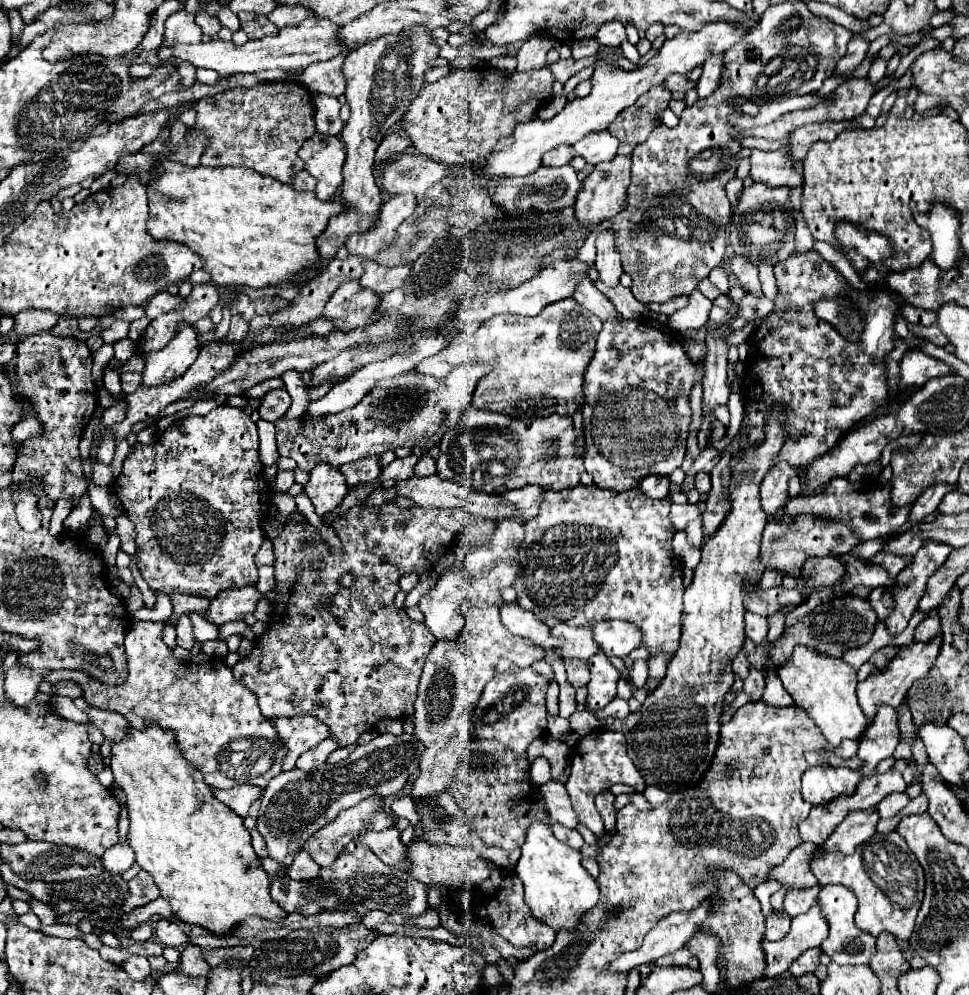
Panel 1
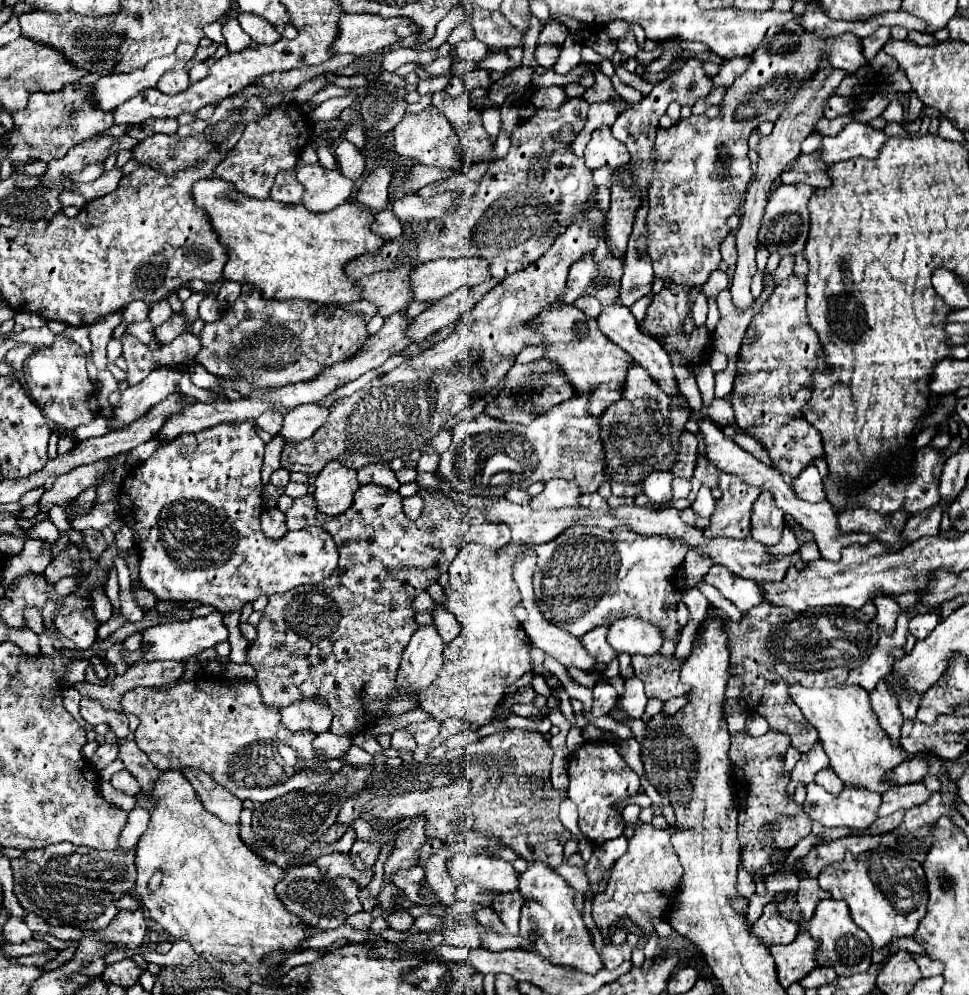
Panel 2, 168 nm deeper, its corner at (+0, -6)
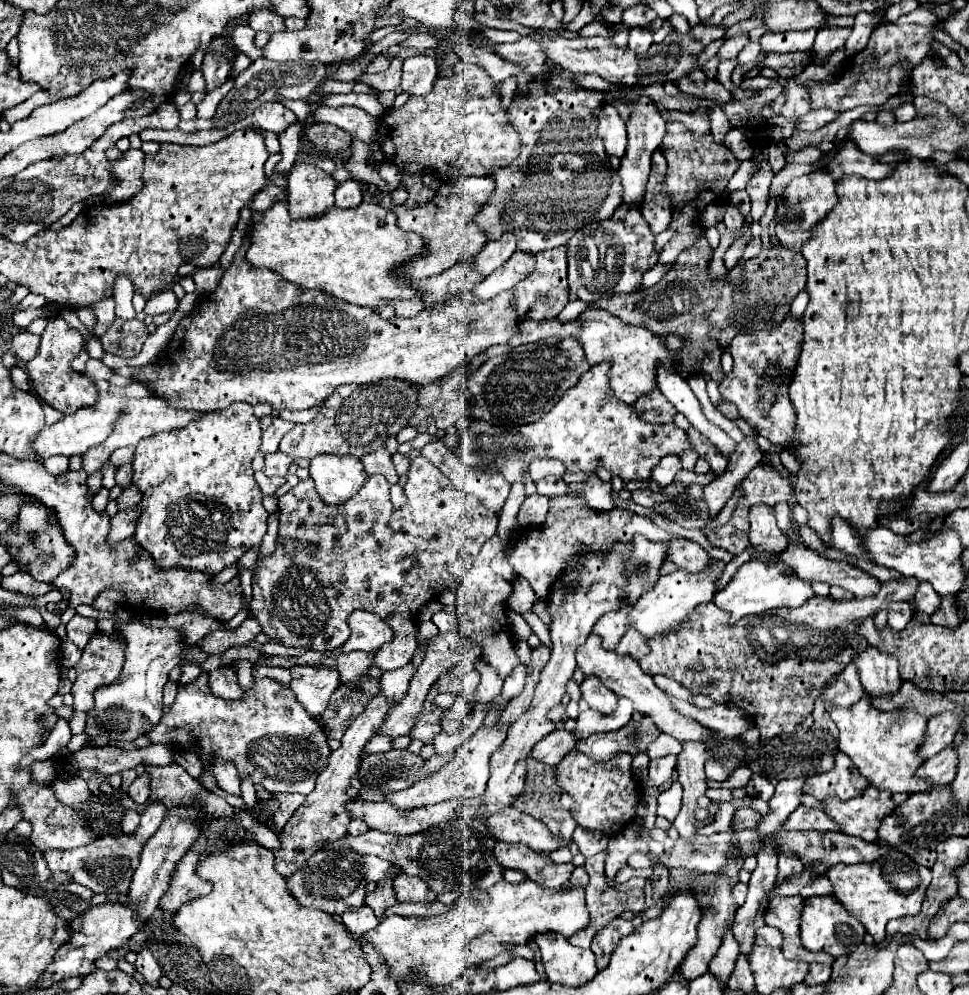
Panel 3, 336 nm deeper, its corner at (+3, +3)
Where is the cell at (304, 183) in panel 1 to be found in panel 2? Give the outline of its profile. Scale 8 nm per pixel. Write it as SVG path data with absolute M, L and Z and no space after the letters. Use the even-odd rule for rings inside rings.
M295 170L277 174L275 186L271 188L271 198L277 202L285 202L285 204L299 204L301 202L303 188L301 188L299 180L295 178Z

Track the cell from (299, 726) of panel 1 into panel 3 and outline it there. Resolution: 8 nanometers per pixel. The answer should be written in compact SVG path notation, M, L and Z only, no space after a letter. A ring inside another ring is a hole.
M294 665L290 667L292 683L296 699L308 711L308 715L322 715L328 707L330 695L340 685L340 673L332 667L314 667L314 665Z

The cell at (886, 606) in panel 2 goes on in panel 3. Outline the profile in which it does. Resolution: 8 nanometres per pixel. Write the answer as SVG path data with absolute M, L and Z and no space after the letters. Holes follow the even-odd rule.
M906 601L902 603L890 603L888 607L888 623L896 629L896 631L902 631L912 619L912 609Z

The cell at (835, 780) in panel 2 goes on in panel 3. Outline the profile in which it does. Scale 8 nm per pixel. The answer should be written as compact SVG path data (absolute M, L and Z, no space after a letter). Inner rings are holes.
M836 753L836 767L828 773L808 777L804 781L802 791L808 795L814 795L816 799L828 799L828 797L838 797L842 801L852 799L854 795L860 795L862 791L868 789L866 777L862 777L852 763L852 759L844 753Z

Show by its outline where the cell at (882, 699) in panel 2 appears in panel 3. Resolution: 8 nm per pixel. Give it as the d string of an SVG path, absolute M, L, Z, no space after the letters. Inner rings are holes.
M868 647L854 655L860 683L868 695L888 695L898 691L902 679L898 675L898 661L876 647Z

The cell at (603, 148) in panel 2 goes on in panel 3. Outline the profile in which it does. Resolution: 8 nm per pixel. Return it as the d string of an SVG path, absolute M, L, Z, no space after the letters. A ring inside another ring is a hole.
M606 103L600 117L598 117L598 121L600 121L598 133L604 141L606 153L622 159L622 155L626 151L626 125L624 125L620 113L616 111L614 105Z

